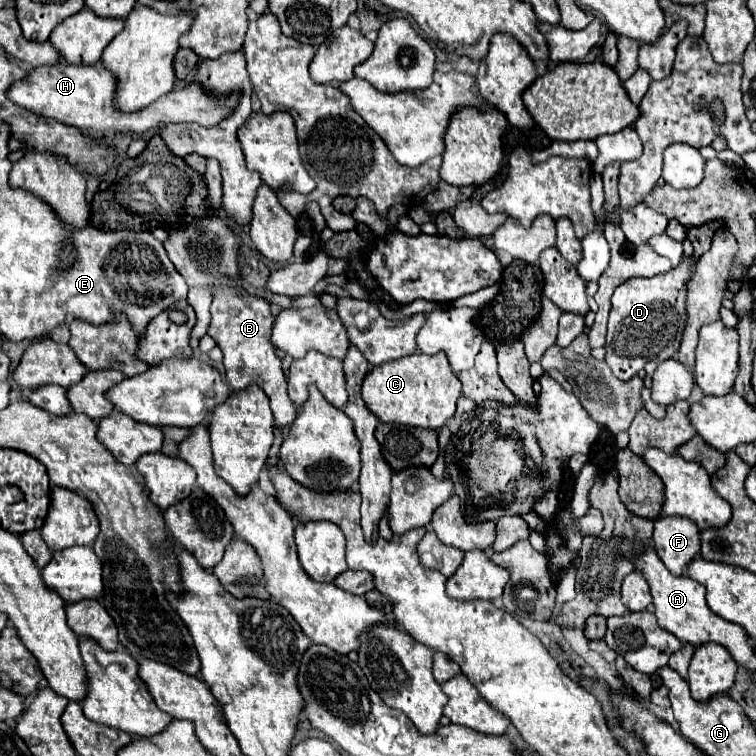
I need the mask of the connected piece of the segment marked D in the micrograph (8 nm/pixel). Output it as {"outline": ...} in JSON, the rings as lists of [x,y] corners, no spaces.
{"outline":[[[694,257],[684,259],[676,269],[648,277],[648,279],[630,279],[622,283],[612,297],[612,311],[610,311],[610,321],[608,321],[608,335],[606,335],[606,357],[604,361],[612,369],[612,373],[628,381],[634,377],[648,361],[666,361],[676,355],[680,341],[682,341],[682,331],[686,325],[686,311],[684,311],[684,301],[686,301],[686,283],[694,275],[696,261]]]}

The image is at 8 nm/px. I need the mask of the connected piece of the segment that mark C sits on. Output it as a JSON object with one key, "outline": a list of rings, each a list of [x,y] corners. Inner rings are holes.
{"outline":[[[412,353],[404,359],[388,361],[372,367],[362,383],[362,399],[380,423],[410,425],[422,429],[442,429],[456,411],[456,399],[462,393],[462,383],[448,365],[444,353],[426,355]]]}

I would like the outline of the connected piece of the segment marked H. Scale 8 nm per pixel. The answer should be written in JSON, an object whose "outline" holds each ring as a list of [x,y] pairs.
{"outline":[[[60,63],[60,65],[44,65],[32,69],[26,79],[10,87],[8,97],[20,107],[26,107],[42,117],[50,117],[66,125],[74,125],[92,135],[124,135],[124,133],[142,135],[150,129],[162,129],[168,123],[186,123],[186,121],[194,121],[204,127],[214,127],[238,107],[238,99],[240,99],[238,93],[216,97],[214,93],[206,91],[198,81],[184,81],[184,83],[178,81],[176,87],[162,97],[162,105],[148,105],[138,113],[122,113],[114,105],[116,89],[118,89],[118,79],[114,79],[114,75],[104,67]]]}

